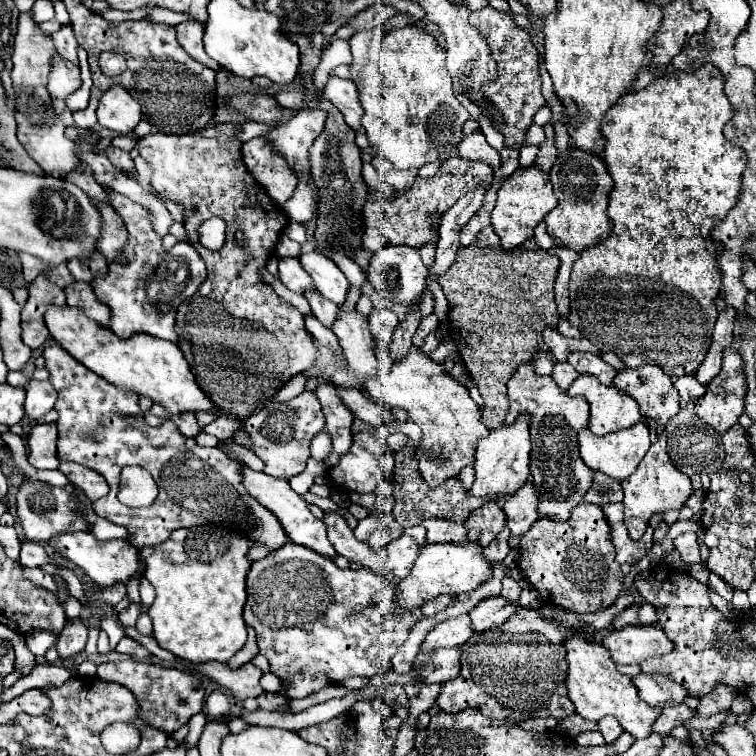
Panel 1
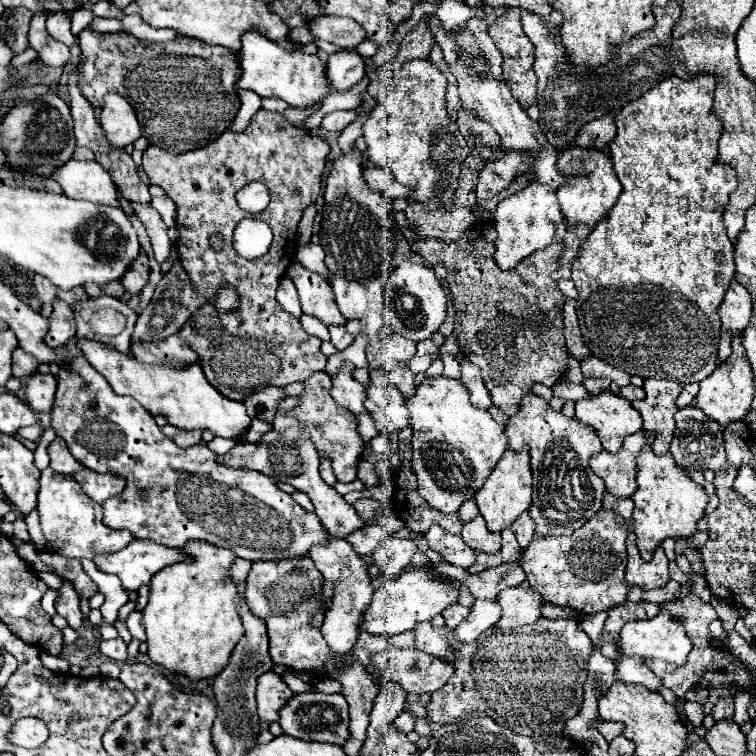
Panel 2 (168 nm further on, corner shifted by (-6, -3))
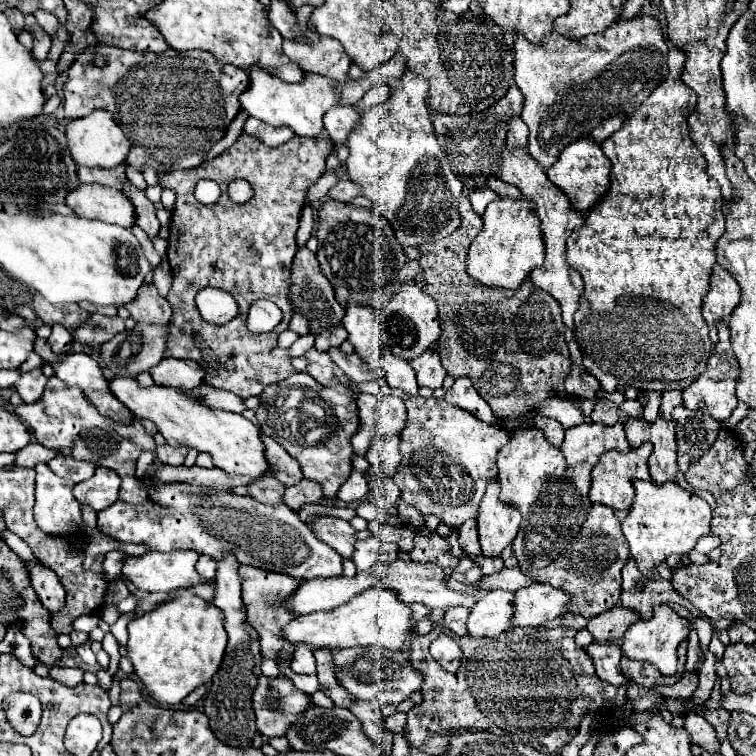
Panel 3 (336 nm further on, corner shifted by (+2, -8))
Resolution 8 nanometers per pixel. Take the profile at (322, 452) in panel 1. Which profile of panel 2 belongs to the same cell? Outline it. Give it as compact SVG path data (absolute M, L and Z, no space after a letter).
M320 456L320 476L322 476L322 480L326 482L326 484L334 484L336 482L336 478L334 478L334 474L332 474L332 464L330 464L330 460L328 458L322 458Z

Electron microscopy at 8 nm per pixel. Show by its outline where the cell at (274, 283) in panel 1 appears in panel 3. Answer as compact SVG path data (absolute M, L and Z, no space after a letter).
M311 333L299 337L289 348L289 356L291 358L296 358L304 355L304 353L314 347L314 343L315 337Z

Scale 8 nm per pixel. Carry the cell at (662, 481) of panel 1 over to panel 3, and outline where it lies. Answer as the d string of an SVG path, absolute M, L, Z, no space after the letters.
M634 481L634 501L630 515L622 523L622 533L630 543L630 553L638 563L642 575L652 577L652 571L664 563L670 555L690 555L696 541L710 533L710 505L692 491L666 481L664 485L652 485L652 481Z

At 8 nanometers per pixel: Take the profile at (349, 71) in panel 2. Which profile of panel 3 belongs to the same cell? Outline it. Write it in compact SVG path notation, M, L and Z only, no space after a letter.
M302 5L294 11L300 31L310 41L284 39L282 49L290 57L290 61L300 65L304 71L344 81L348 79L348 67L352 61L348 61L348 55L344 53L344 47L338 41L330 37L320 37L308 29L308 19L312 11L314 11L312 5Z

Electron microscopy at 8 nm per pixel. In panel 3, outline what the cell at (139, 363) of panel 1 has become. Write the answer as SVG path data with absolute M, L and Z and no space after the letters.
M112 379L110 389L138 419L152 421L164 435L168 445L208 453L214 465L228 475L248 475L256 479L270 469L270 463L264 455L266 447L260 439L260 431L246 417L230 411L208 409L206 405L200 405L200 401L196 401L194 397L188 397L188 393L176 391L172 387L140 387L136 379Z

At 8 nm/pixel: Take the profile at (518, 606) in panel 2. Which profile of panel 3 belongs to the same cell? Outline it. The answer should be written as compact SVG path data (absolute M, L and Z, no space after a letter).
M530 585L516 591L516 617L514 627L544 625L568 611L570 595L552 585Z

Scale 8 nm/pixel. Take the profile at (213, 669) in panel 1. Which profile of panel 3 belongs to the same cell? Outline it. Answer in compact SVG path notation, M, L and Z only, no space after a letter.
M262 675L252 695L258 731L268 739L284 737L288 727L294 725L310 705L310 695L298 691L294 683L282 675Z

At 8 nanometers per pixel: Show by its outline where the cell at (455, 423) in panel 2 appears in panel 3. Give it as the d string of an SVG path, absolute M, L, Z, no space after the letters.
M420 395L406 399L406 427L400 433L400 467L394 475L394 483L400 489L400 497L404 503L416 507L422 515L434 513L438 515L448 527L460 527L466 519L478 517L478 507L482 501L482 495L486 491L486 485L490 481L496 481L498 469L496 469L496 453L510 441L510 433L498 425L488 425L468 413L466 409L460 409L456 405L446 403L444 399L424 399Z

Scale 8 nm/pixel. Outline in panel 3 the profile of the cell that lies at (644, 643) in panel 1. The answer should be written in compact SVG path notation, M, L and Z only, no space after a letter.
M658 605L654 609L654 617L652 619L636 621L634 625L630 625L628 633L624 633L622 651L630 659L654 663L664 675L672 675L672 673L676 673L676 647L684 639L688 639L688 635L690 635L690 621L680 617L672 607Z

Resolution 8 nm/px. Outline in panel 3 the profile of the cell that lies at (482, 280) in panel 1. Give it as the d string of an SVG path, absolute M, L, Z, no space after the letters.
M466 191L460 195L460 215L462 215L462 227L456 233L448 235L446 239L440 239L438 243L428 243L420 247L422 251L420 267L424 269L424 291L438 305L438 317L442 327L438 347L442 365L452 377L470 377L472 385L482 395L482 399L492 407L496 417L516 419L534 411L540 405L540 401L548 397L566 395L564 379L572 363L564 339L566 329L562 323L560 307L554 297L548 297L548 293L536 289L528 279L524 281L524 287L512 291L512 289L484 287L478 281L472 281L468 275L464 275L466 249L482 229L482 217L474 213Z

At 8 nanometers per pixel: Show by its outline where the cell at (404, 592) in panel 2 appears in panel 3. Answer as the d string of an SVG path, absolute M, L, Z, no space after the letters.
M366 589L348 603L332 611L316 611L308 615L294 617L284 629L282 637L292 645L306 643L312 651L316 649L346 649L346 647L386 647L400 649L404 645L406 633L410 629L410 609L398 601L398 597L388 589Z

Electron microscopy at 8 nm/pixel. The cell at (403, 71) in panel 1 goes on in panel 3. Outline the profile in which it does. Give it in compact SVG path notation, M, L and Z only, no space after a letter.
M406 69L400 79L400 89L392 89L390 97L382 105L368 111L362 117L360 127L356 127L346 141L346 147L350 149L350 157L344 161L344 171L348 179L360 187L362 197L374 203L372 213L392 225L394 235L402 247L420 247L424 243L434 243L460 229L462 223L458 213L462 181L450 171L448 159L436 141L430 111L426 105L426 93L428 85L418 83L418 77Z

